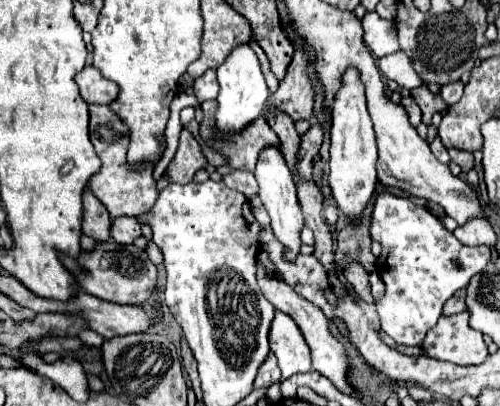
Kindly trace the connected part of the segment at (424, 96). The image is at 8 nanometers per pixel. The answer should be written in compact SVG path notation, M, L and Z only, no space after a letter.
M421 84L421 86L413 88L413 90L411 90L411 96L413 96L413 100L419 104L419 108L421 108L421 112L423 112L423 122L425 122L427 126L431 124L433 114L437 114L437 112L449 108L447 104L443 104L443 100L441 100L439 94L433 94L433 92L427 88L427 84Z

